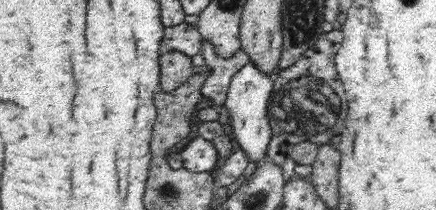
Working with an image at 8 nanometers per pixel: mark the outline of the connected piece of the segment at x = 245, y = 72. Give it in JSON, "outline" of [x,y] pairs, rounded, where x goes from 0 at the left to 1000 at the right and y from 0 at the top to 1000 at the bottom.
{"outline":[[[573,286],[532,362],[514,505],[523,519],[534,662],[546,705],[555,710],[571,771],[610,771],[610,724],[624,667],[624,605],[617,586],[615,519],[626,424],[626,362],[592,333]]]}

